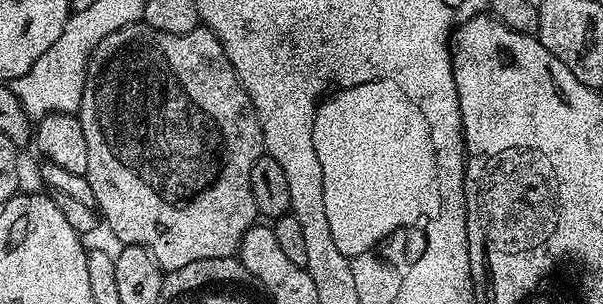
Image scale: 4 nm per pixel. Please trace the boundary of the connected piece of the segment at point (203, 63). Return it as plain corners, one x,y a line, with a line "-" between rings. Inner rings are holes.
140,21
117,29
117,33
109,33
109,37
97,45
87,63
87,80
77,114
81,129
85,129
85,146
89,148
86,176
93,189
96,208
120,244
146,248
165,271
179,269
190,262
235,255
238,252
244,233
254,226
259,215
253,189
250,188
249,173
253,173
254,163
265,153
263,130
253,109
253,101
249,101
249,93
245,93
221,41
207,27
201,25
189,33
161,33

